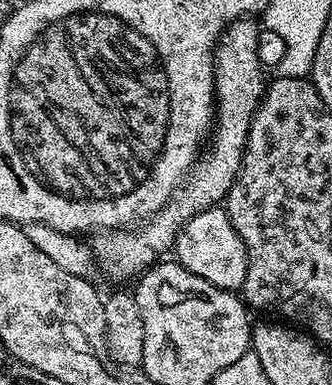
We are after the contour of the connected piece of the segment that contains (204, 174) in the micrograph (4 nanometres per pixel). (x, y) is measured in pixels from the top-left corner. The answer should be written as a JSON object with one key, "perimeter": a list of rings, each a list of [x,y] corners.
{"perimeter":[[[239,18],[218,37],[218,44],[214,47],[214,121],[208,145],[190,167],[180,189],[162,209],[133,228],[102,232],[95,237],[98,239],[92,242],[92,249],[99,271],[103,270],[112,278],[141,275],[165,255],[162,254],[165,250],[167,253],[173,247],[189,218],[225,199],[240,172],[248,128],[262,102],[262,95],[266,93],[267,83],[262,82],[264,67],[258,55],[259,29],[257,21]]]}

